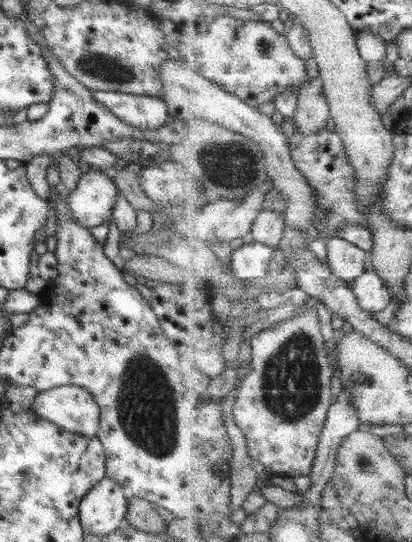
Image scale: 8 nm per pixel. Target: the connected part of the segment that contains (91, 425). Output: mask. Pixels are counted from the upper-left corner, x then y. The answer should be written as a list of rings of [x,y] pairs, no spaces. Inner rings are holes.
[[[62,385],[36,392],[30,408],[60,429],[84,437],[94,437],[99,428],[99,407],[81,387]]]

